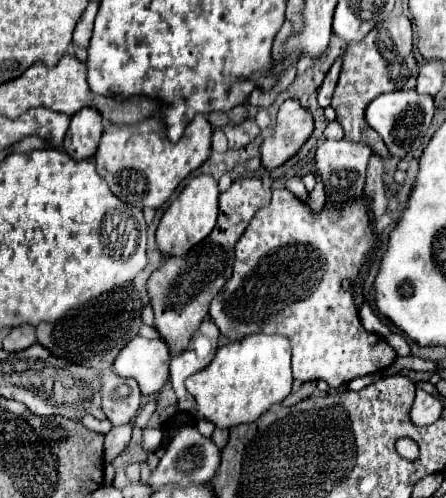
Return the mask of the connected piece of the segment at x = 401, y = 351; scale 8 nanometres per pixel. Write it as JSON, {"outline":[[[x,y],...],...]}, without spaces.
{"outline":[[[391,333],[390,336],[386,336],[386,342],[394,348],[394,352],[398,356],[408,356],[410,354],[410,346],[408,346],[408,342],[400,334]]]}

